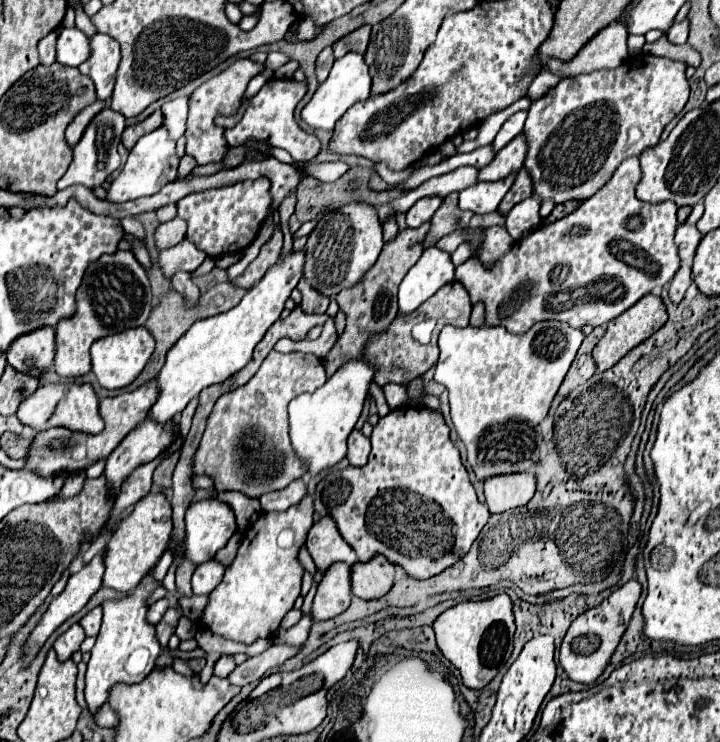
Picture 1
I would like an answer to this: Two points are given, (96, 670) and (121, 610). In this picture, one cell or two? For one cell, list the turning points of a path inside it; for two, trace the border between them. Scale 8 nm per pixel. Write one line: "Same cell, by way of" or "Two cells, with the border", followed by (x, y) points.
Same cell, by way of (111, 619)

